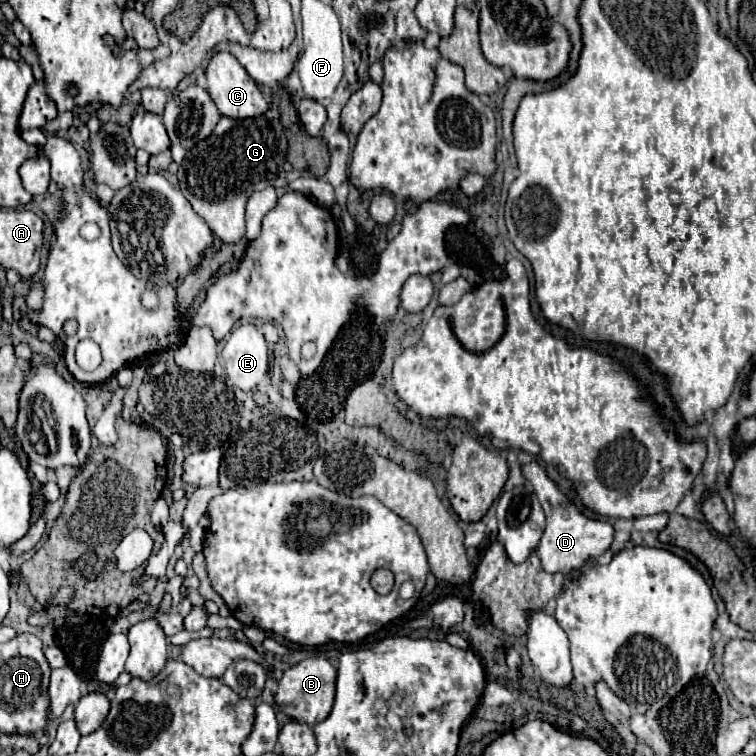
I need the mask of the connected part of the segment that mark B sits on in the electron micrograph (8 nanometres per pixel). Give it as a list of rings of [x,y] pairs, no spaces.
[[[312,657],[312,659],[300,661],[298,665],[284,671],[282,679],[278,681],[276,703],[288,717],[292,717],[300,723],[316,725],[328,717],[328,713],[334,705],[334,689],[336,689],[336,667],[326,659]]]

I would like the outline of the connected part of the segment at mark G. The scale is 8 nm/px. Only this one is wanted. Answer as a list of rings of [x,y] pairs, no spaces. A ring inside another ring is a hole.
[[[222,117],[212,131],[210,137],[194,145],[192,149],[186,151],[184,161],[180,163],[178,169],[178,183],[180,191],[192,205],[192,209],[206,221],[206,225],[212,229],[212,235],[218,237],[222,243],[238,243],[244,233],[244,209],[246,201],[254,191],[262,191],[266,187],[284,187],[284,163],[286,163],[286,153],[288,153],[288,141],[286,133],[280,125],[280,121],[270,121],[268,117],[256,117],[256,119],[230,119]]]

